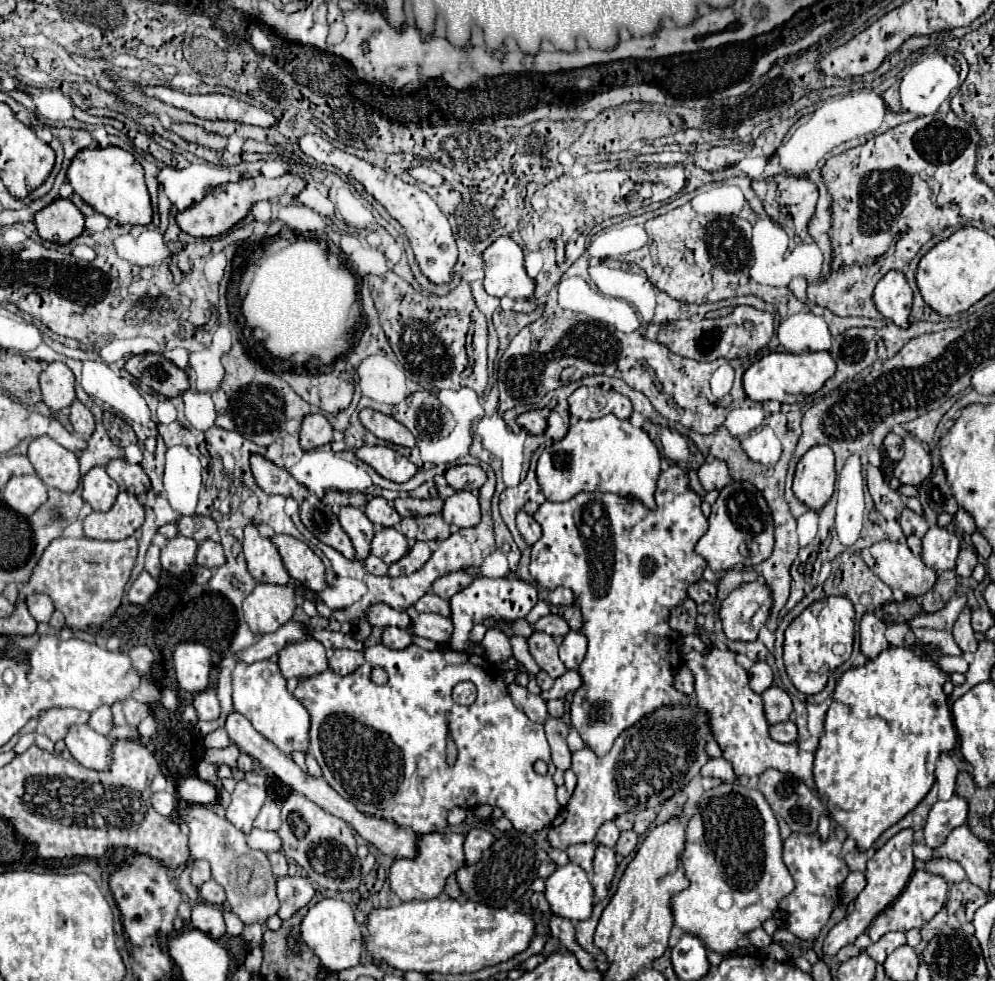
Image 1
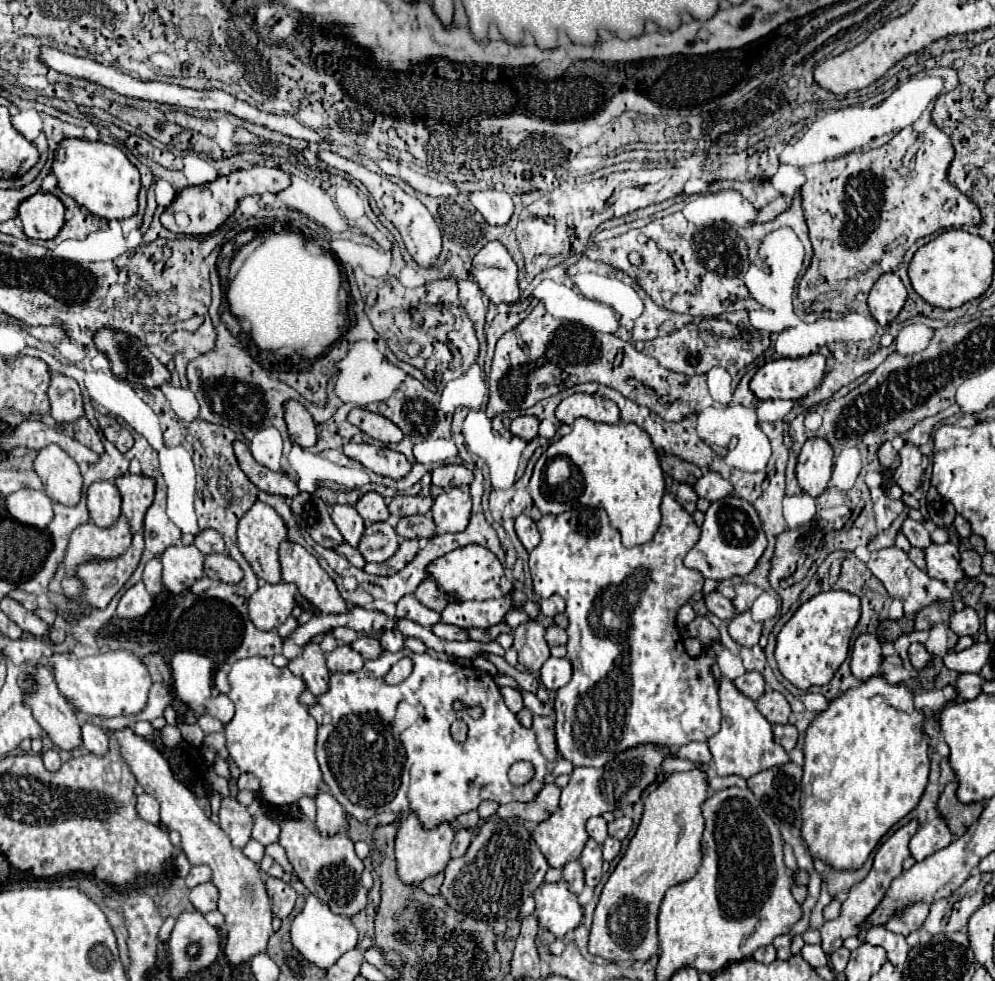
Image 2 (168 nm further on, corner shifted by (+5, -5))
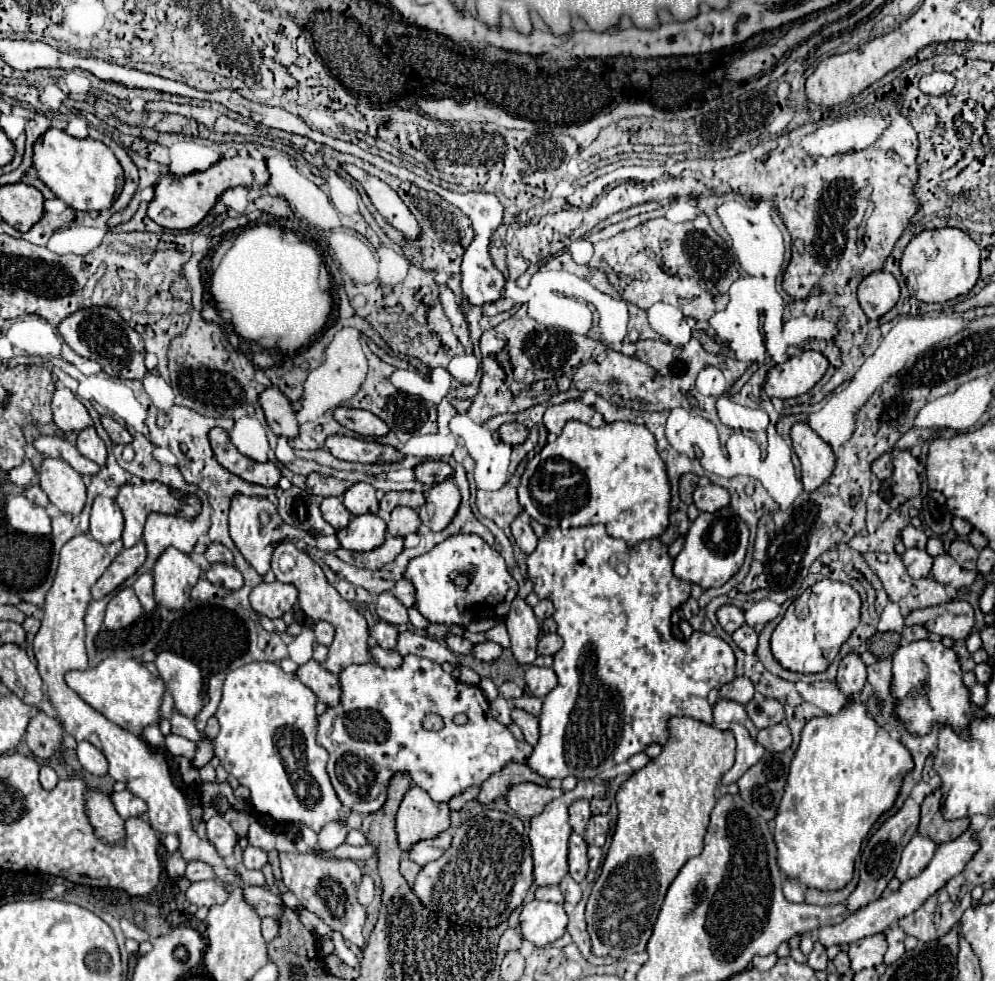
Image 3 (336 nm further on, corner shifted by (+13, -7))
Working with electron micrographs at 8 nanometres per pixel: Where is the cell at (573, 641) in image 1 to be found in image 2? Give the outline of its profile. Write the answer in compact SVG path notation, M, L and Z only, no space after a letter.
M549 658L541 668L541 682L547 690L559 690L571 680L571 662L567 658Z

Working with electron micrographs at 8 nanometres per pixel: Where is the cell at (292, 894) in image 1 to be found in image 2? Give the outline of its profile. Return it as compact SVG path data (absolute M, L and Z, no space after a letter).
M269 878L265 882L267 886L267 894L271 898L271 908L273 908L273 914L279 916L281 920L287 918L295 906L295 900L297 900L297 892L291 888L291 884L279 880L279 878Z

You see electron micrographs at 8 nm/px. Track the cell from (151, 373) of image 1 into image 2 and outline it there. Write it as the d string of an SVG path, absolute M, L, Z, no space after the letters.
M99 328L93 342L109 358L115 376L145 388L159 388L163 382L169 382L169 370L139 338L113 328Z

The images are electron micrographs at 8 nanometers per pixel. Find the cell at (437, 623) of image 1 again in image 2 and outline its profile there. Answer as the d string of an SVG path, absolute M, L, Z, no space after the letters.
M435 624L433 628L431 628L439 638L443 638L443 640L467 640L469 636L467 636L467 632L463 630L463 628L457 628L457 626L451 626L451 624Z

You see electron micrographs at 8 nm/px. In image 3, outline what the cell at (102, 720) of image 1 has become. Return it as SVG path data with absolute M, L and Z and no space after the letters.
M77 742L77 758L81 762L81 766L95 774L95 776L105 776L107 774L107 762L105 762L105 756L101 754L101 750L97 750L91 742Z

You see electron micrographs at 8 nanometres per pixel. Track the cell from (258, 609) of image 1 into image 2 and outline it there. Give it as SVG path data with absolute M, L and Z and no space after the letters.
M263 582L249 600L249 618L261 630L277 630L295 606L295 584Z

